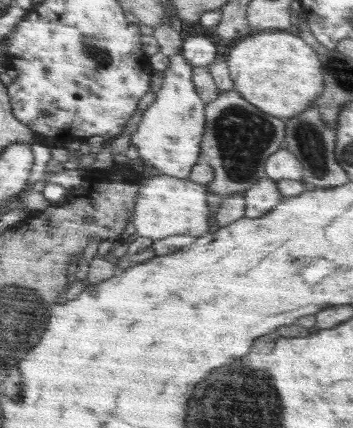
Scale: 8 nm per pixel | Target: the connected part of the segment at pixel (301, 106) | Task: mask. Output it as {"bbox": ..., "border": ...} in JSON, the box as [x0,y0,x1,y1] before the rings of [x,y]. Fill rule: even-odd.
{"bbox":[226,30,324,119],"border":[[[294,30],[259,31],[259,34],[249,34],[239,39],[227,54],[226,64],[235,91],[268,115],[285,119],[303,112],[311,104],[311,100],[315,100],[321,94],[324,66],[321,66],[319,60],[320,56],[313,51],[312,46],[309,46]]]}

